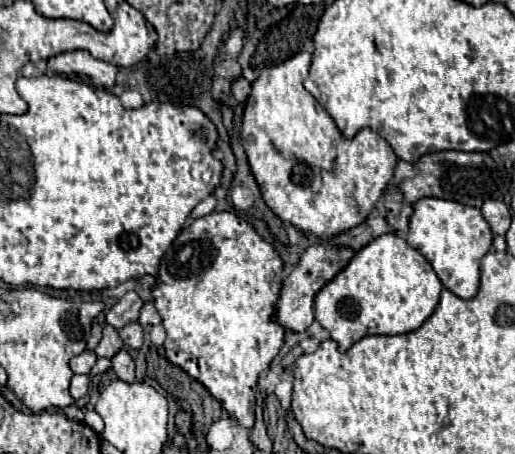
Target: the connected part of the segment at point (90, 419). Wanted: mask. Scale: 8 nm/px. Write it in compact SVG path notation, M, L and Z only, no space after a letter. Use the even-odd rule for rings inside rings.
M82 407L85 415L84 422L90 426L97 434L101 434L104 428L104 422L102 418L95 411L88 411L85 407Z

